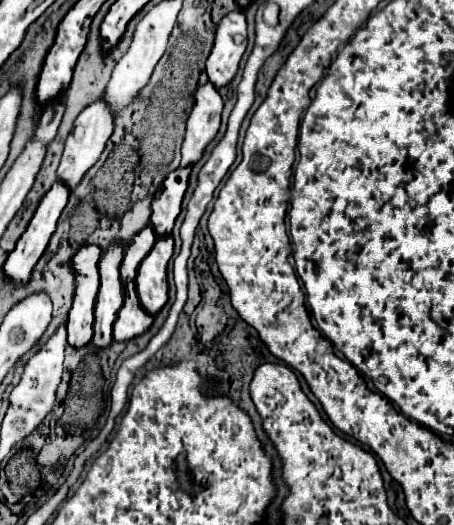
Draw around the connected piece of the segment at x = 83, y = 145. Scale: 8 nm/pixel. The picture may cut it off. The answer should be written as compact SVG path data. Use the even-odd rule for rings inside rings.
M97 101L97 103L91 103L89 107L83 109L83 113L77 117L75 121L75 127L73 131L69 133L67 141L65 141L65 151L63 151L63 159L59 163L59 181L69 187L69 191L75 191L79 187L79 183L83 181L85 173L99 161L103 149L105 149L105 143L109 141L113 133L113 119L111 119L111 113L109 113L109 107L105 105L105 101Z

